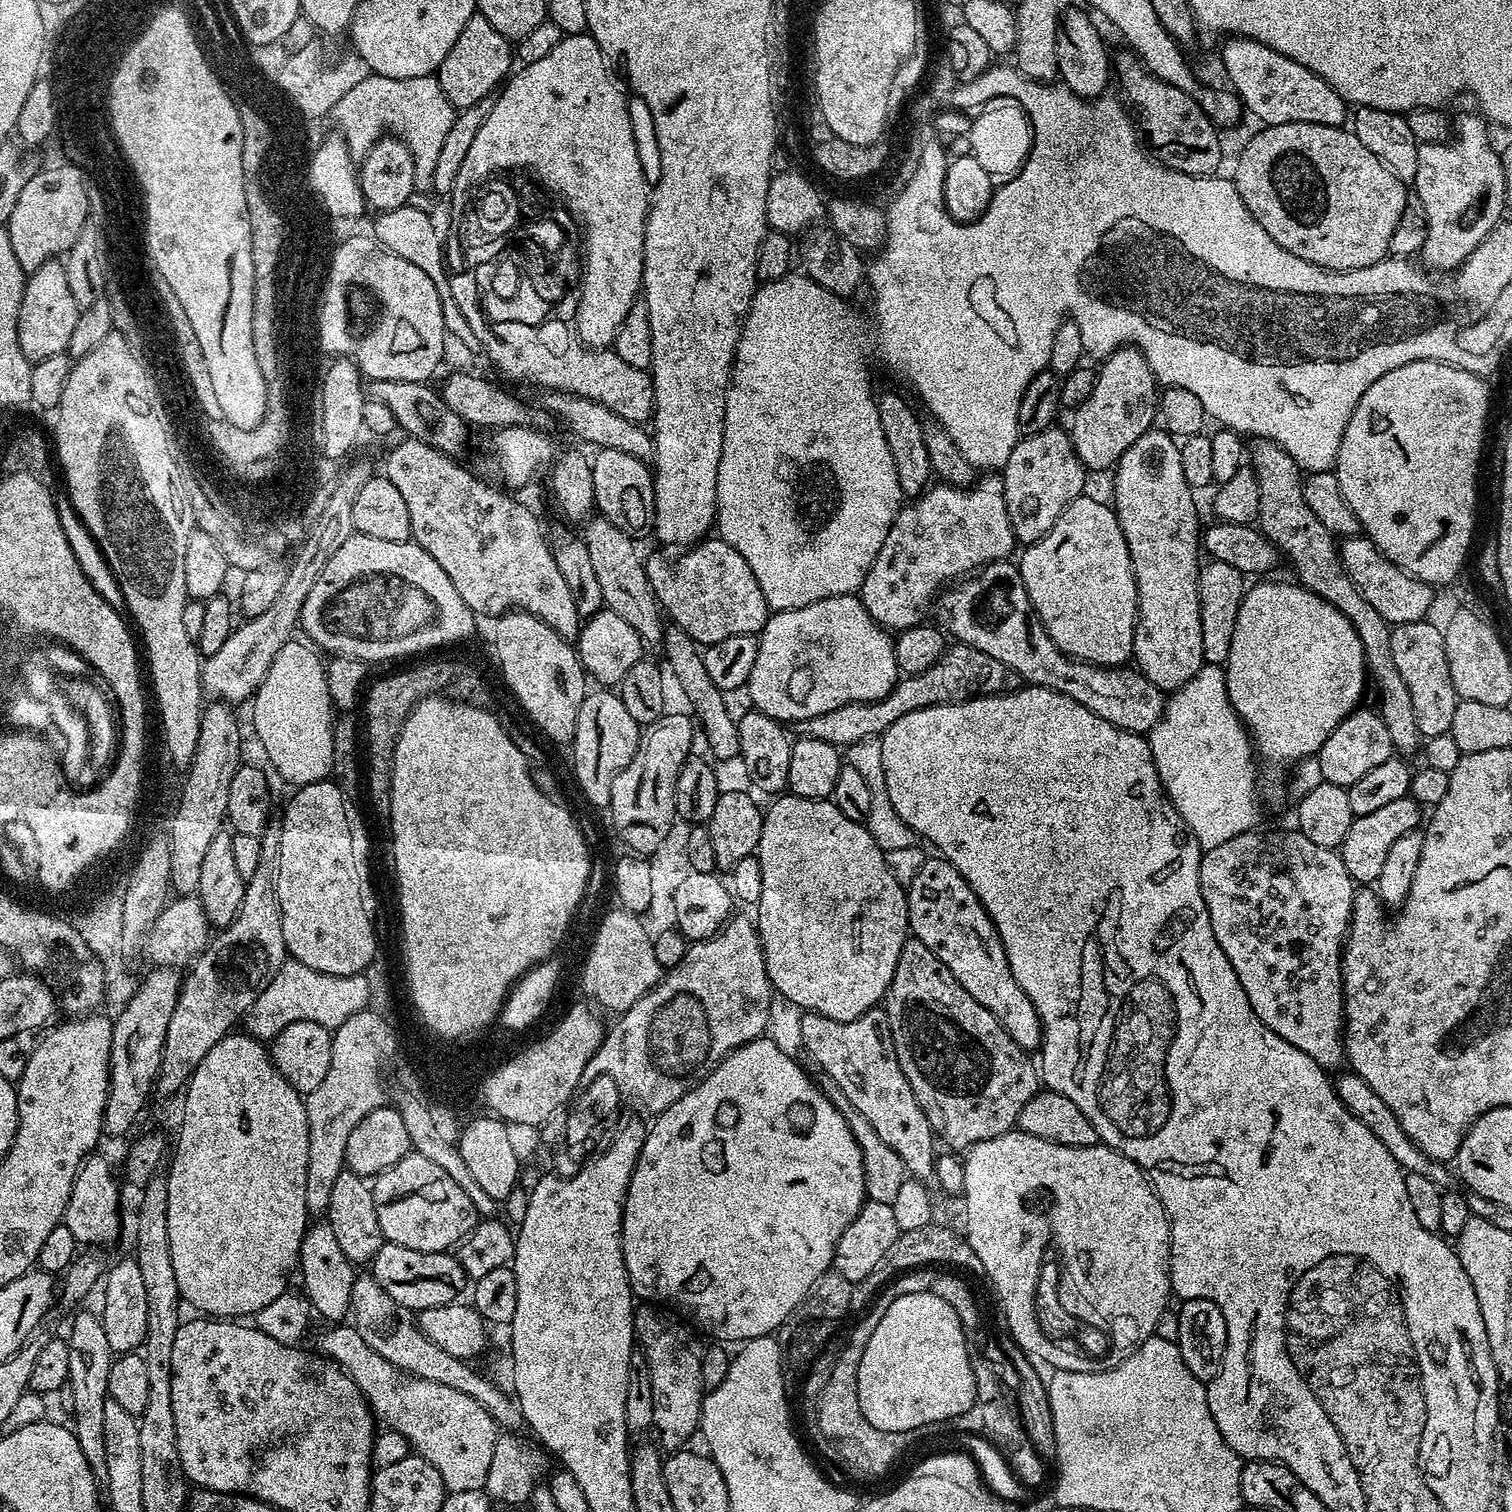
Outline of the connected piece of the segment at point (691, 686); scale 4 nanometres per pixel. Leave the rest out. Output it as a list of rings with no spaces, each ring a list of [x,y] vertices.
[[[668,626],[664,630],[662,651],[668,658],[668,664],[672,667],[672,672],[676,675],[676,680],[680,683],[685,698],[692,703],[693,710],[691,711],[699,722],[701,731],[702,728],[704,730],[704,740],[708,743],[709,750],[712,751],[711,759],[713,761],[733,759],[735,761],[740,755],[738,726],[734,716],[728,713],[728,704],[724,701],[725,693],[720,691],[707,673],[701,645],[692,640],[690,634],[686,634],[686,630]]]

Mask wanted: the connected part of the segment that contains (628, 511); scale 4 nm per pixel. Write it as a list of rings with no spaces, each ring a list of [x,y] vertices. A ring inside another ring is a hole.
[[[602,448],[591,457],[594,474],[595,507],[599,515],[606,517],[618,530],[633,538],[640,538],[653,527],[656,518],[656,485],[654,472],[645,461],[634,454],[622,454],[622,450]]]

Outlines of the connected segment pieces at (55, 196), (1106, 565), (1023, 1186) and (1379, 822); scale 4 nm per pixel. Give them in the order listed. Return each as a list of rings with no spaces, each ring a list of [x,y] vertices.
[[[63,163],[29,175],[8,219],[6,231],[25,274],[38,270],[48,260],[63,257],[80,236],[80,222],[84,218],[84,207],[88,205],[90,188],[84,185],[85,173],[77,165]]]
[[[1088,495],[1070,502],[1046,535],[1023,549],[1018,567],[1033,613],[1053,642],[1073,660],[1119,668],[1133,659],[1136,579],[1115,507]]]
[[[1019,1130],[978,1142],[973,1148],[967,1149],[965,1156],[968,1157],[962,1160],[965,1174],[962,1202],[964,1216],[968,1219],[966,1239],[980,1260],[983,1275],[988,1275],[996,1287],[996,1296],[1004,1307],[1004,1316],[1008,1319],[1008,1328],[1017,1346],[1045,1360],[1049,1364],[1047,1367],[1052,1370],[1061,1368],[1071,1372],[1101,1372],[1121,1364],[1142,1341],[1157,1331],[1156,1323],[1160,1315],[1165,1315],[1168,1298],[1173,1295],[1172,1275],[1168,1273],[1168,1258],[1172,1255],[1172,1229],[1162,1202],[1152,1189],[1147,1175],[1130,1158],[1103,1142],[1060,1145],[1054,1141],[1034,1138],[1034,1134]]]
[[[1409,794],[1398,798],[1395,802],[1389,802],[1386,806],[1381,806],[1379,810],[1353,819],[1350,830],[1346,830],[1346,838],[1340,844],[1338,851],[1346,870],[1357,885],[1375,885],[1376,879],[1382,874],[1382,866],[1386,862],[1386,854],[1389,853],[1390,846],[1394,846],[1398,838],[1421,827],[1420,812],[1422,812],[1421,804]]]

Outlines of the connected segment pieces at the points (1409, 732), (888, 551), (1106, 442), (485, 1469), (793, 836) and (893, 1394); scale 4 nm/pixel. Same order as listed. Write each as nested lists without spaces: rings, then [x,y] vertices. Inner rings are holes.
[[[1253,439],[1250,444],[1250,467],[1256,473],[1258,494],[1260,495],[1260,513],[1258,527],[1266,539],[1280,549],[1283,559],[1292,563],[1296,571],[1295,579],[1318,598],[1330,602],[1358,630],[1362,642],[1364,661],[1368,663],[1367,675],[1376,683],[1376,692],[1380,695],[1378,711],[1386,730],[1390,730],[1390,742],[1397,753],[1412,752],[1421,747],[1422,737],[1418,730],[1418,718],[1414,718],[1414,702],[1410,702],[1410,690],[1394,666],[1394,654],[1390,654],[1390,634],[1392,628],[1387,620],[1362,598],[1358,586],[1350,578],[1340,560],[1337,541],[1330,530],[1322,526],[1304,497],[1302,469],[1286,454],[1275,440]]]
[[[981,475],[969,489],[953,488],[950,484],[940,482],[929,487],[923,496],[913,499],[909,504],[912,504],[909,508],[908,505],[901,507],[897,513],[882,550],[874,558],[870,570],[864,575],[864,583],[858,589],[859,600],[866,611],[887,630],[923,625],[927,621],[924,619],[927,618],[928,611],[934,608],[934,601],[945,586],[961,578],[971,577],[988,564],[1008,560],[1012,547],[1017,547],[1018,544],[1010,526],[1010,514],[1006,510],[1004,481],[999,475]]]
[[[1131,346],[1120,348],[1101,364],[1104,365],[1101,366],[1100,372],[1098,368],[1095,373],[1090,398],[1086,398],[1086,402],[1082,402],[1079,408],[1071,413],[1072,445],[1076,456],[1089,473],[1104,472],[1107,468],[1108,471],[1115,469],[1116,465],[1120,463],[1122,454],[1126,454],[1126,450],[1130,450],[1130,446],[1134,446],[1134,442],[1138,442],[1138,438],[1142,438],[1142,434],[1153,431],[1155,424],[1152,423],[1157,423],[1158,420],[1158,381],[1140,349]]]
[[[359,1342],[353,1344],[328,1344],[323,1355],[336,1361],[360,1387],[375,1419],[385,1420],[387,1427],[401,1432],[408,1439],[415,1455],[421,1456],[444,1482],[448,1492],[481,1490],[490,1474],[490,1458],[494,1458],[494,1446],[498,1425],[493,1414],[463,1392],[438,1382],[406,1378],[405,1373]]]
[[[780,794],[764,812],[760,844],[755,855],[759,857],[762,868],[762,898],[754,906],[754,923],[760,934],[760,945],[764,951],[764,965],[768,971],[768,980],[773,989],[780,992],[792,1004],[797,1004],[804,1012],[817,1012],[826,1018],[834,1018],[838,1022],[850,1022],[862,1014],[877,1007],[888,995],[888,987],[894,978],[894,970],[898,966],[898,954],[902,954],[902,946],[910,938],[908,927],[908,898],[905,885],[894,876],[887,862],[885,852],[875,844],[865,825],[854,822],[838,810],[831,799],[815,800],[791,794]]]
[[[919,1290],[914,1293],[905,1294],[894,1299],[890,1305],[890,1310],[883,1315],[882,1322],[875,1327],[874,1334],[870,1337],[870,1342],[866,1345],[866,1350],[862,1353],[862,1360],[858,1363],[857,1390],[859,1405],[864,1404],[861,1408],[862,1414],[865,1415],[866,1421],[877,1428],[879,1431],[914,1431],[924,1430],[927,1424],[940,1424],[943,1420],[948,1422],[955,1421],[957,1416],[961,1416],[970,1406],[976,1397],[976,1387],[974,1386],[974,1374],[970,1366],[968,1350],[970,1345],[964,1341],[964,1328],[958,1322],[958,1314],[954,1312],[953,1307],[947,1302],[942,1302],[931,1290]]]

